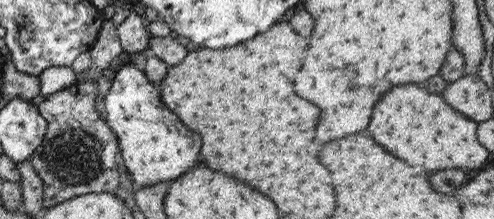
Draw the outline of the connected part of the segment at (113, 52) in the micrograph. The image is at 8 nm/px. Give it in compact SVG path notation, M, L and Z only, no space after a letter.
M105 20L99 29L94 44L88 50L92 66L97 70L106 70L108 64L123 50L121 49L115 27Z

